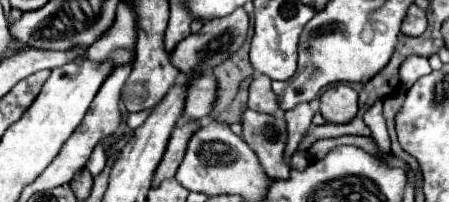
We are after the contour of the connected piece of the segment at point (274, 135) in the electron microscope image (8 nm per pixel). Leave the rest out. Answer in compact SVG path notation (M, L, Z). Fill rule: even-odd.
M249 107L241 111L243 139L257 153L259 163L273 179L287 179L289 165L283 163L283 147L287 141L287 129L283 115L263 115Z

